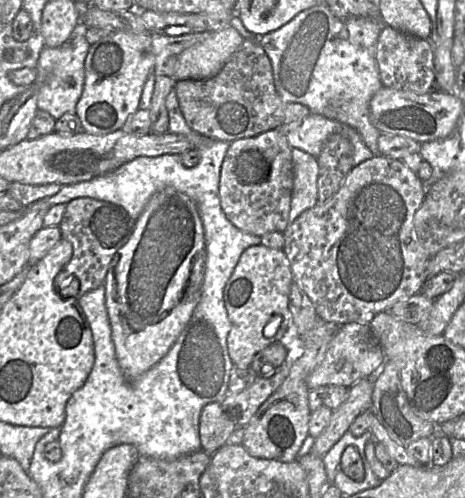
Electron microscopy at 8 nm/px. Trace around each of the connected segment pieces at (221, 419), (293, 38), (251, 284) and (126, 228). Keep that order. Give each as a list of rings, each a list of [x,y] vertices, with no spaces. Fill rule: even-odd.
[[[209,403],[200,415],[199,433],[202,450],[213,455],[226,445],[227,439],[235,431],[235,424],[226,417],[222,403]]]
[[[321,3],[259,38],[270,59],[281,99],[301,103],[310,110],[302,120],[279,127],[292,149],[301,149],[317,158],[331,135],[342,134],[353,146],[354,166],[379,154],[380,133],[371,123],[369,104],[383,86],[376,45],[384,26],[387,25],[381,20],[369,17],[341,20]]]
[[[259,244],[247,248],[242,253],[224,288],[225,307],[231,324],[227,347],[236,367],[251,367],[258,352],[280,341],[293,327],[289,309],[292,283],[293,273],[283,249],[273,249]],[[275,314],[282,317],[282,322],[274,335],[265,336],[264,329]]]
[[[77,198],[67,203],[59,229],[73,247],[73,256],[55,278],[57,292],[78,300],[104,284],[113,256],[133,234],[136,219],[120,205],[94,198]]]

